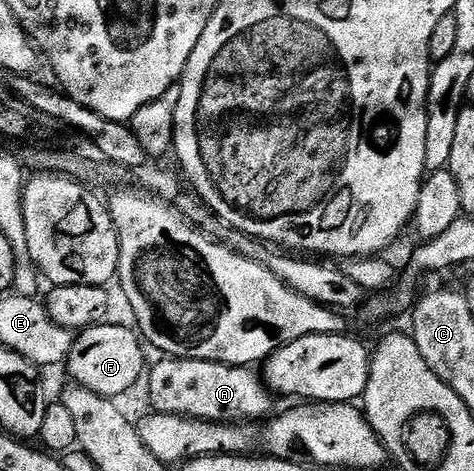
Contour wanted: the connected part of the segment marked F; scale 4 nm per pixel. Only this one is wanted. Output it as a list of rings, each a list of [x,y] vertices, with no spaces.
[[[112,324],[95,325],[83,330],[73,340],[72,350],[66,362],[66,370],[68,369],[75,384],[86,387],[86,391],[92,391],[109,399],[128,390],[137,382],[139,376],[146,373],[145,346],[142,344],[139,332],[132,327],[127,329],[124,325]]]

